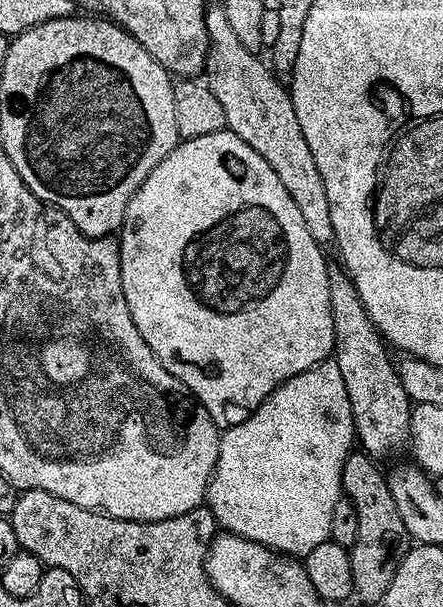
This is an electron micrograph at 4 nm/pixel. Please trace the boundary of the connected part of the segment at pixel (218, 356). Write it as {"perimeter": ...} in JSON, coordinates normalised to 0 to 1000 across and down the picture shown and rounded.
{"perimeter":[[[508,211],[492,217],[474,217],[474,224],[438,224],[400,234],[397,242],[384,250],[384,257],[375,257],[375,264],[366,264],[366,270],[357,270],[357,277],[348,277],[348,283],[339,283],[339,290],[330,290],[330,297],[321,297],[312,316],[302,316],[302,323],[284,343],[280,369],[266,381],[266,397],[271,402],[275,481],[284,488],[293,521],[302,527],[312,547],[321,547],[321,560],[330,560],[330,567],[339,567],[339,580],[348,580],[348,586],[357,586],[357,593],[375,606],[375,613],[384,613],[397,621],[460,667],[465,679],[474,679],[488,702],[512,705],[528,699],[546,699],[546,692],[562,689],[582,672],[582,666],[591,666],[591,659],[600,659],[600,652],[609,652],[609,646],[619,646],[623,636],[673,619],[673,613],[691,613],[691,606],[709,606],[752,582],[758,562],[754,560],[754,521],[745,514],[745,468],[740,466],[745,438],[743,433],[731,433],[731,418],[722,414],[729,412],[725,400],[713,399],[709,389],[700,389],[700,381],[691,377],[691,362],[682,362],[682,349],[673,349],[673,336],[664,336],[664,329],[657,326],[655,316],[646,316],[637,297],[628,297],[628,283],[619,283],[619,277],[609,277],[609,270],[600,270],[600,264],[591,264],[591,257],[582,257],[582,250],[573,250],[573,244],[564,244],[564,237],[555,237],[555,231],[540,227],[526,214]]]}

